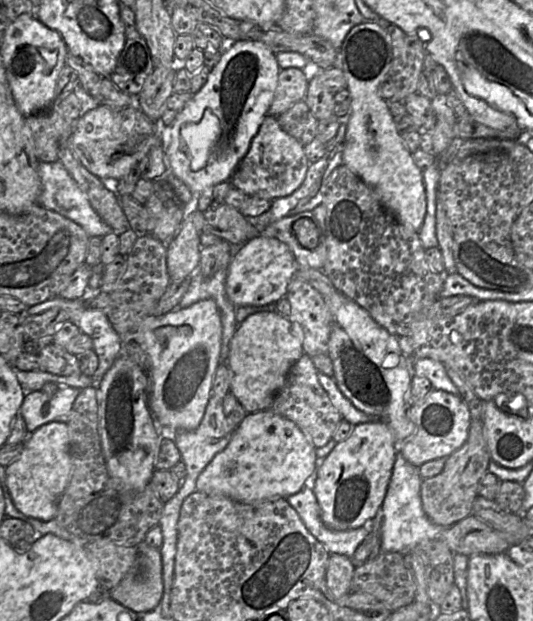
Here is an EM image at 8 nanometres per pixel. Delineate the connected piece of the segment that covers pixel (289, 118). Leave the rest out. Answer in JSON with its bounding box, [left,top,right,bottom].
[277,100,318,146]

